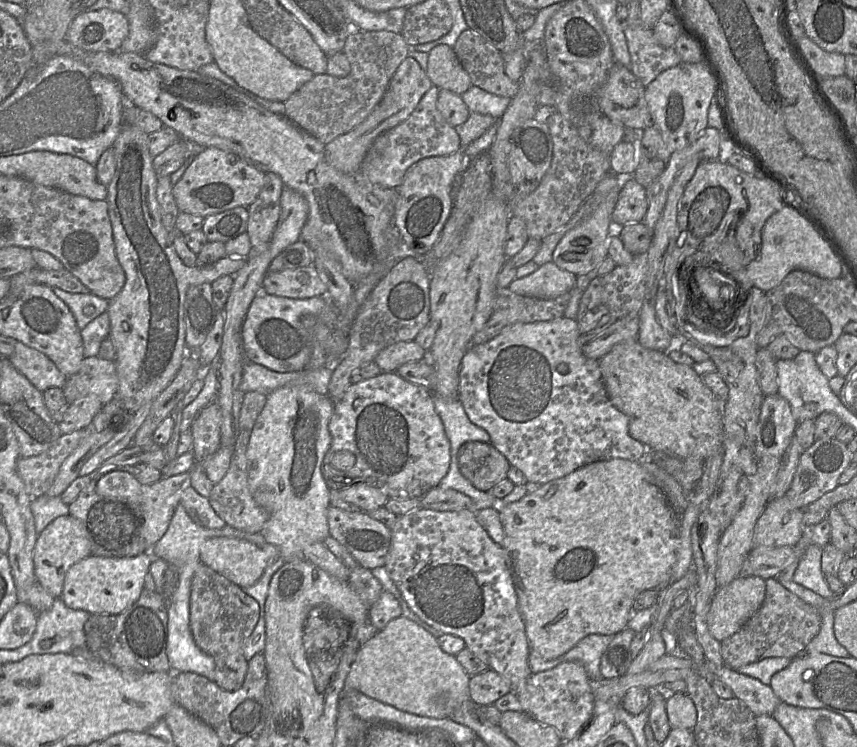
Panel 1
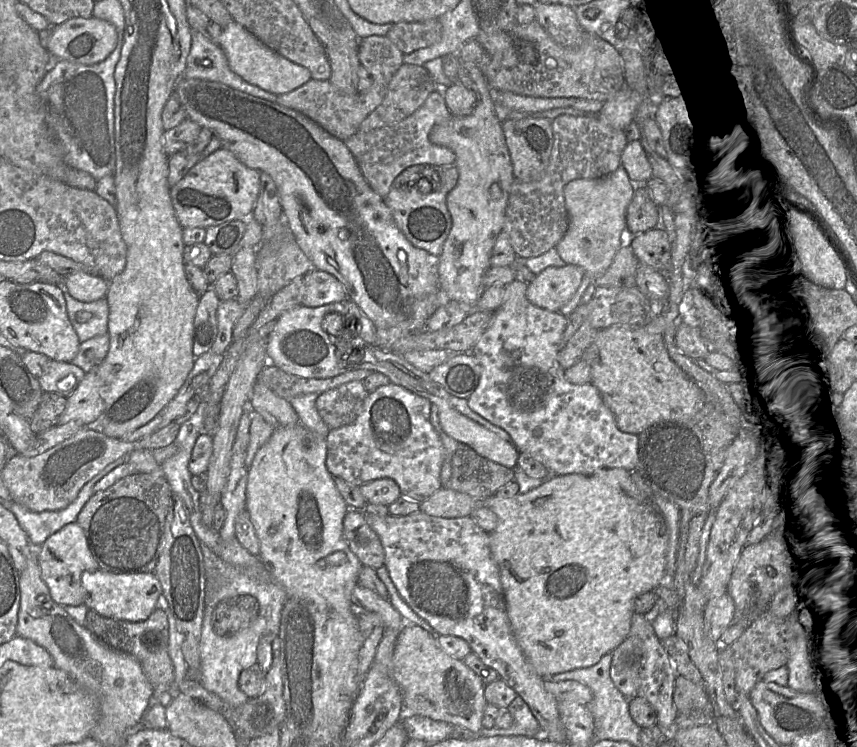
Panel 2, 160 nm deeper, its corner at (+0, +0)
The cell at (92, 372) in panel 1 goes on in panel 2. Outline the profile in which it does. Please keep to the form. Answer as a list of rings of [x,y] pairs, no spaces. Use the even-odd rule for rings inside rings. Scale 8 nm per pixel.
[[[95,371],[87,372],[77,388],[67,397],[66,409],[59,417],[58,425],[75,421],[87,426],[100,417],[103,409],[98,375]]]

